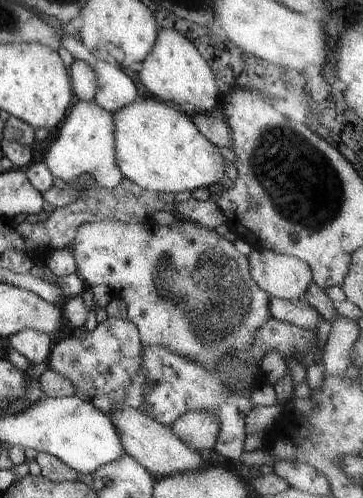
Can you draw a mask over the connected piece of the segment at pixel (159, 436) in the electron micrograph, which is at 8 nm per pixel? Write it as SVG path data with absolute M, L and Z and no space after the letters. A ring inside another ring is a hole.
M115 404L113 410L107 413L107 416L111 418L111 422L113 422L115 430L117 430L123 450L127 455L139 462L151 476L155 478L165 477L172 474L181 474L181 472L189 472L189 470L197 471L201 468L203 458L201 458L200 452L185 446L171 432L171 428L164 424L159 424L142 410L130 408L125 404Z

